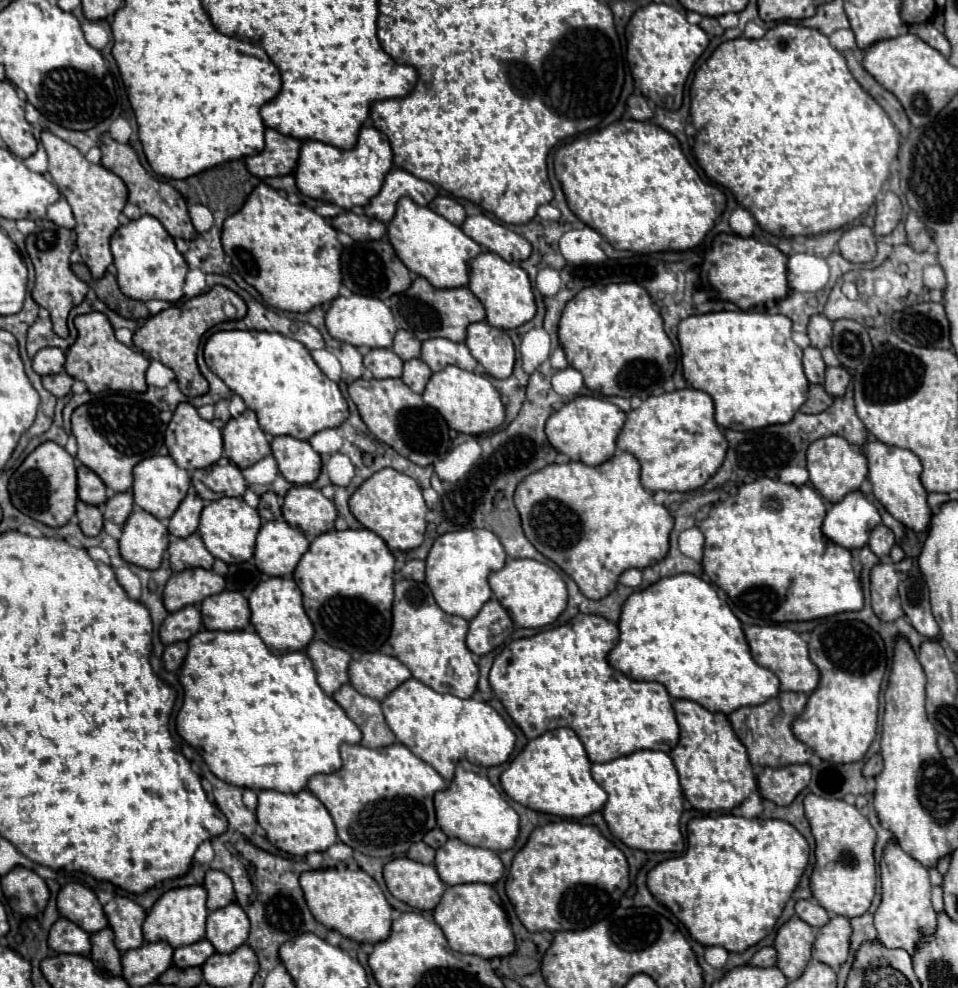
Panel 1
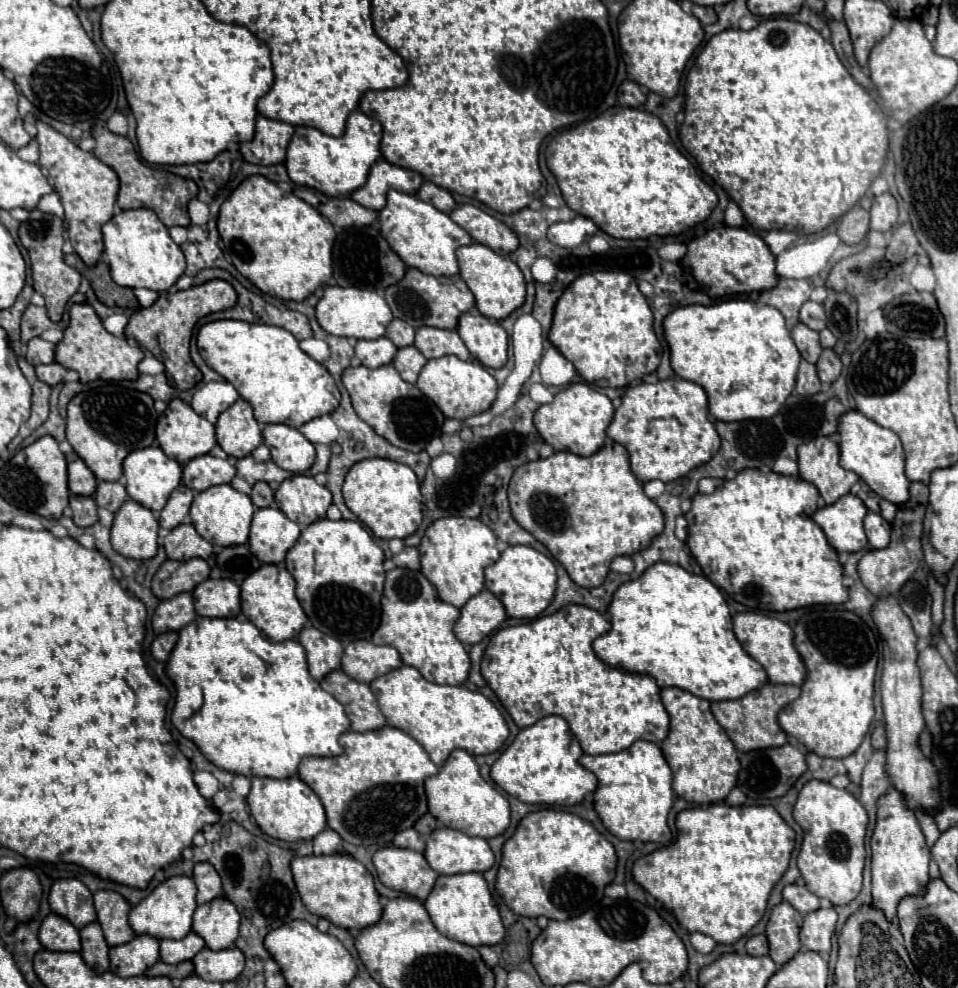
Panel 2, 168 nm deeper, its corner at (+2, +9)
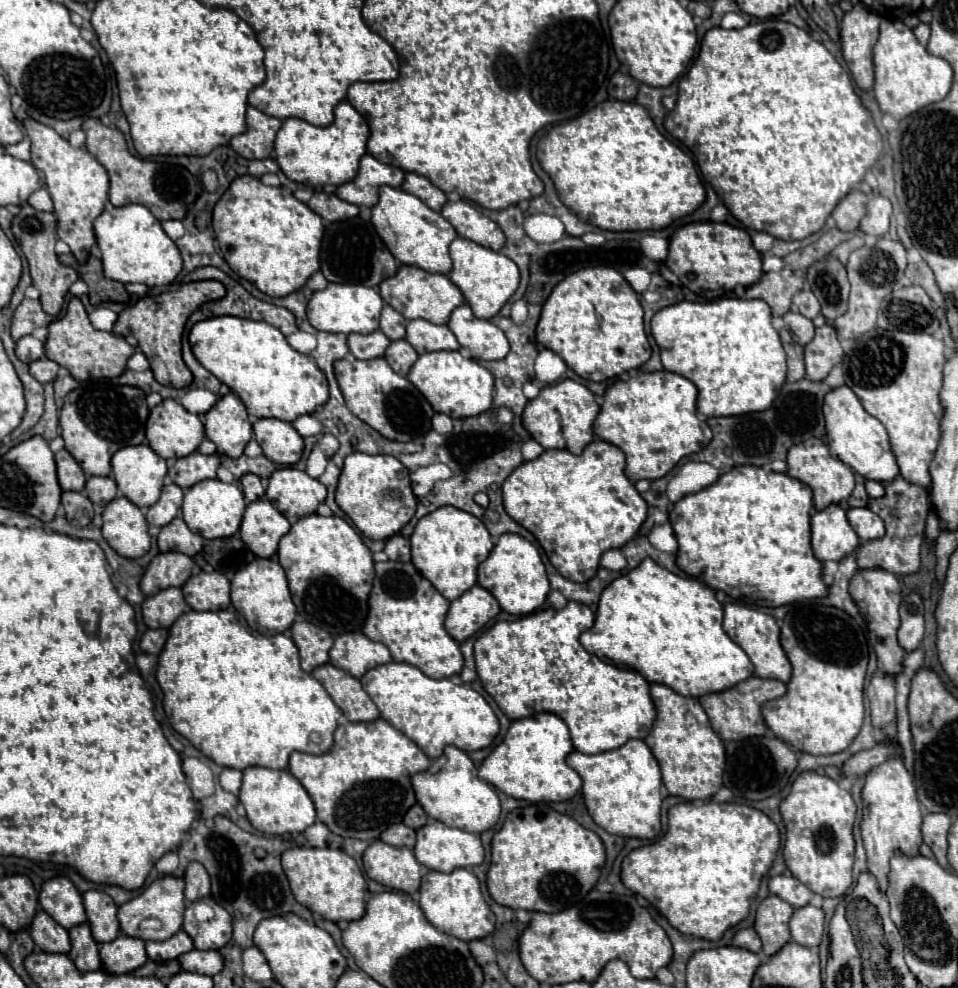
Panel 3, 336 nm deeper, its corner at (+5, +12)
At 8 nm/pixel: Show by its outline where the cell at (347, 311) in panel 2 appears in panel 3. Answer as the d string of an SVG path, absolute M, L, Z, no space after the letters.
M330 282L324 290L316 290L306 306L308 322L316 330L324 332L342 332L342 334L370 334L378 328L380 310L384 308L384 300L377 288L360 286L360 284L334 284Z

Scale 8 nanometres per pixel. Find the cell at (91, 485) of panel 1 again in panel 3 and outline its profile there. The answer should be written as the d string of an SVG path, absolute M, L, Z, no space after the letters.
M60 450L54 454L54 460L56 460L56 474L58 474L60 488L82 492L86 486L86 476L84 476L82 468L78 466L78 462L70 456L70 452Z

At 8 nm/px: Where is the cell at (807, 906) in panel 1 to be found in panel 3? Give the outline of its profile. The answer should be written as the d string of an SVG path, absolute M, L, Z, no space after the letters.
M772 876L768 882L768 890L770 894L782 898L784 902L788 902L794 908L806 906L810 902L810 898L814 896L814 892L804 886L800 880L796 880L794 876Z

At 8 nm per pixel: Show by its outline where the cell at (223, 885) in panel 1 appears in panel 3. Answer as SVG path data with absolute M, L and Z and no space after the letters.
M190 862L188 864L186 874L184 874L184 882L186 882L184 898L188 902L210 896L210 876L206 874L206 868L200 862Z

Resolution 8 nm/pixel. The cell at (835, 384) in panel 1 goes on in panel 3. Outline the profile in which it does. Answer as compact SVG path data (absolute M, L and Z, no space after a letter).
M830 324L816 328L812 342L804 346L804 362L806 362L806 378L812 382L820 382L828 376L828 372L840 364L844 358L844 350L836 338L836 330Z

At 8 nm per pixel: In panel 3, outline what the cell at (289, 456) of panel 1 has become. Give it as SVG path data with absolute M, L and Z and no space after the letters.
M262 418L254 422L252 430L254 438L264 450L264 456L270 458L272 462L292 466L300 460L304 440L290 422L278 418Z

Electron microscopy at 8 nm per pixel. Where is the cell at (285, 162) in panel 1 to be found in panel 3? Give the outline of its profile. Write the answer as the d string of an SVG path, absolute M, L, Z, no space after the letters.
M254 106L246 110L246 132L230 140L230 146L246 160L268 158L274 150L274 138L280 130L282 120L272 118Z

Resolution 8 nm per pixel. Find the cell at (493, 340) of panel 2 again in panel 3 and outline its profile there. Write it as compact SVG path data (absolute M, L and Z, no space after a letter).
M468 304L458 306L448 320L448 328L460 342L468 348L476 360L502 360L510 346L504 332L490 320L480 320L472 314Z

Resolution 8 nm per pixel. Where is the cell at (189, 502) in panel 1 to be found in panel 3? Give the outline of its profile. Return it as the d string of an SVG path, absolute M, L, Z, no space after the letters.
M166 482L166 486L162 488L162 494L160 494L160 500L148 508L146 520L150 526L162 528L172 522L172 518L180 510L180 506L182 506L182 490L174 482Z

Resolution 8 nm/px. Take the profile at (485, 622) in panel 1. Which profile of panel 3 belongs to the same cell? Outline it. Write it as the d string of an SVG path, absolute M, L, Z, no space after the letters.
M474 584L466 594L450 602L444 628L456 642L464 642L478 634L498 612L496 598L480 584Z

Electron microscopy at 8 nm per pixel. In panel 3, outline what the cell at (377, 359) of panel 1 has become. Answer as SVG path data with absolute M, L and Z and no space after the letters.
M374 330L370 334L350 334L348 348L358 360L372 360L384 356L390 340L384 336L382 330Z

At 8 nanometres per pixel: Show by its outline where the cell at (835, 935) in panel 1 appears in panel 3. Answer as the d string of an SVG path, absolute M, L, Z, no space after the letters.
M808 904L794 910L790 918L790 934L794 942L806 948L818 946L822 940L822 932L824 932L824 912L820 908Z

